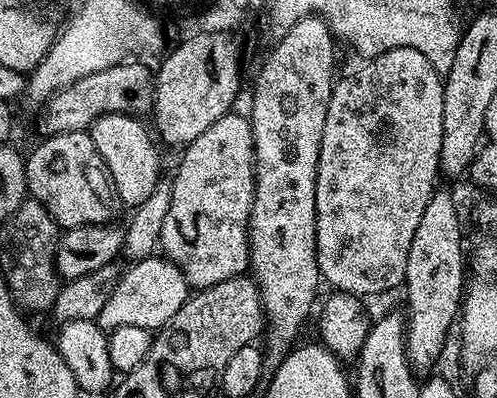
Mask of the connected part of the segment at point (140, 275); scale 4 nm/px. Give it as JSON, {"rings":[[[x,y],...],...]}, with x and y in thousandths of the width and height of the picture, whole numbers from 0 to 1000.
{"rings":[[[328,643],[288,648],[256,673],[260,678],[243,686],[229,734],[221,734],[221,754],[213,754],[205,774],[197,802],[201,827],[211,834],[237,824],[294,824],[308,834],[324,829],[382,746],[382,721],[368,683]]]}

